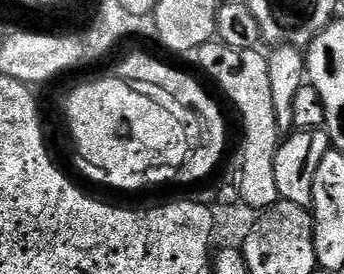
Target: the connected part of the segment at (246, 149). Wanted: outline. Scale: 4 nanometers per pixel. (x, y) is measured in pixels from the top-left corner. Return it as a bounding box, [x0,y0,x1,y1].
[192,42,280,210]

